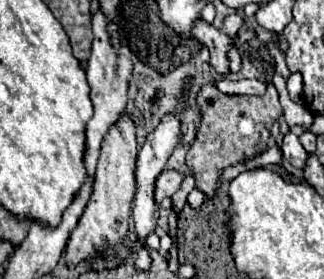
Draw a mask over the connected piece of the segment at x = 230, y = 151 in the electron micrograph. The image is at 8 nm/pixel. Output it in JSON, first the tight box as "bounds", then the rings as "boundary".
{"bounds":[187,85,283,197],"boundary":[[[203,85],[195,101],[201,113],[201,127],[197,129],[195,143],[187,151],[187,167],[195,177],[195,187],[207,197],[213,197],[217,191],[217,177],[225,167],[247,161],[255,153],[267,149],[269,127],[283,113],[283,107],[273,85],[269,85],[267,93],[261,97],[223,97],[215,85]]]}

